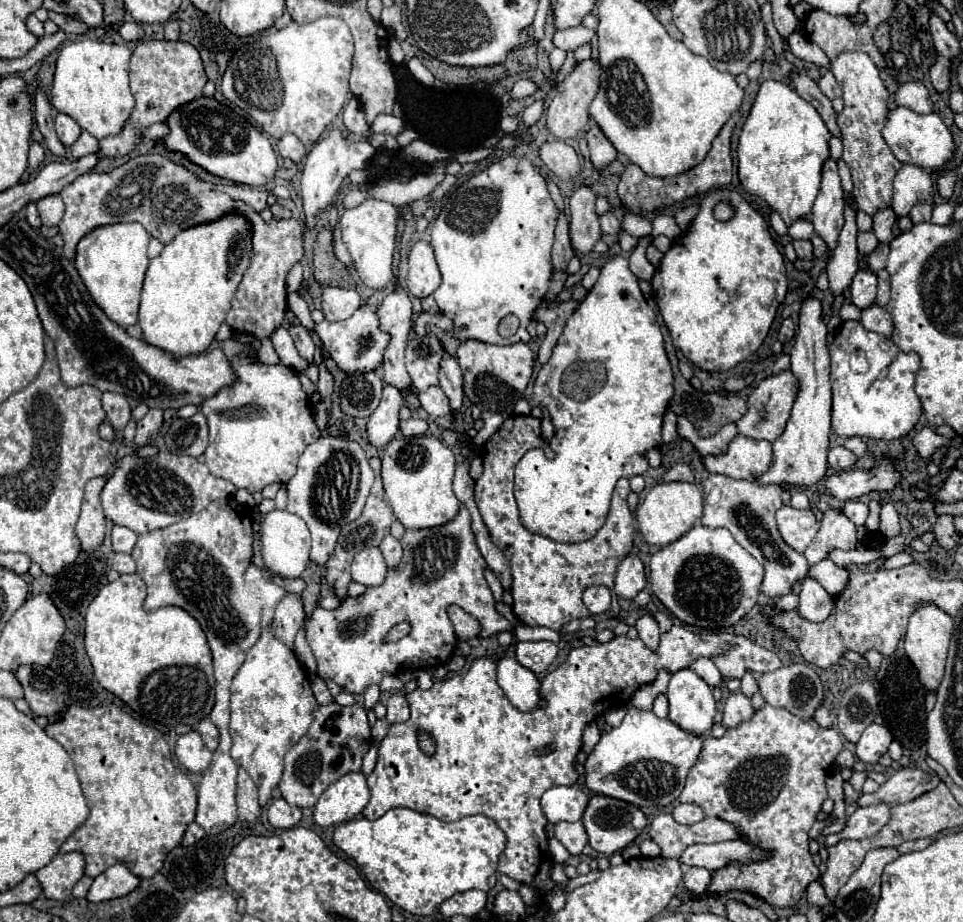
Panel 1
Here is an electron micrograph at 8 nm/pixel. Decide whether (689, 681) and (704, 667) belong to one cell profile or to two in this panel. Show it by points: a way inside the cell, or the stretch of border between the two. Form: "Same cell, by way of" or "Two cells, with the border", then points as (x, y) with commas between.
Two cells, with the border (689, 667), (695, 674), (703, 678), (712, 689)

